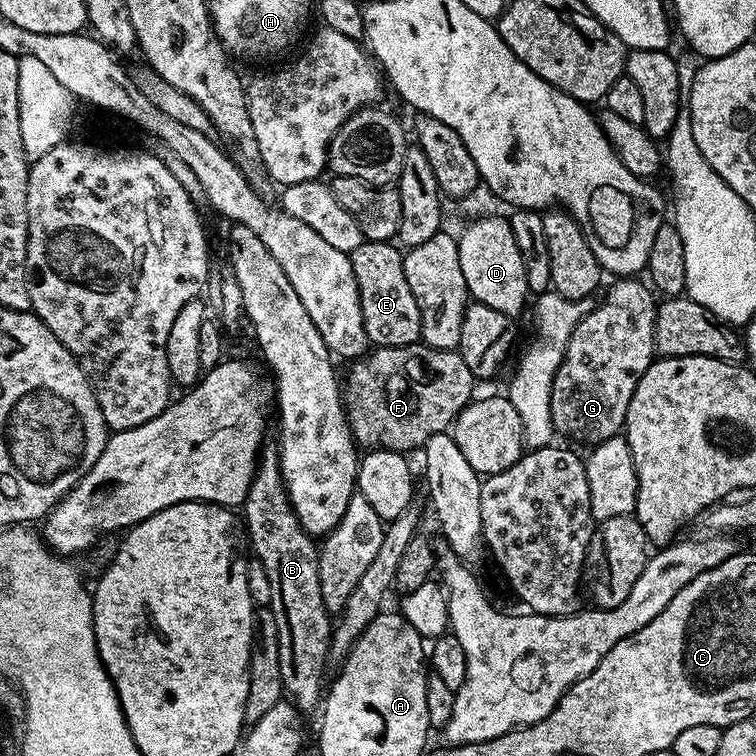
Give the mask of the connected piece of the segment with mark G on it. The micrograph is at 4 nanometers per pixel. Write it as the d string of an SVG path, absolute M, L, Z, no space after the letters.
M613 279L604 301L601 299L596 308L574 326L574 334L570 334L562 366L558 366L550 390L552 427L559 435L561 432L587 446L621 435L630 398L634 398L642 374L646 374L657 355L654 330L658 300L653 289L641 280Z

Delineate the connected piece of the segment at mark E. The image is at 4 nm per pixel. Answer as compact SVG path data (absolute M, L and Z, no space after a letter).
M365 240L350 255L362 302L362 322L369 341L377 348L417 343L422 330L422 316L418 302L414 302L414 290L410 290L410 282L406 282L404 252L386 240Z

